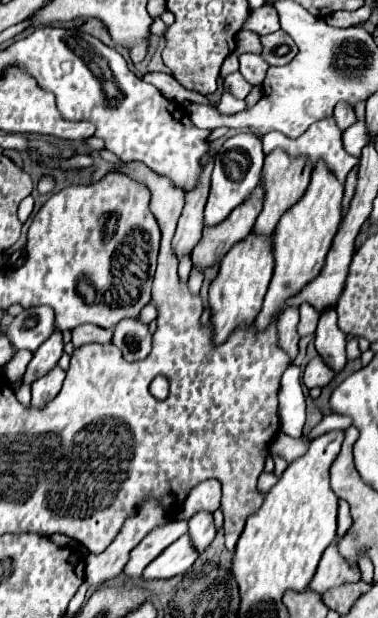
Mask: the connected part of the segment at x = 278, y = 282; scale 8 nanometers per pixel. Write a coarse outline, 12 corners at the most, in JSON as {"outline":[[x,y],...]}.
{"outline":[[324,161],[274,229],[266,329],[318,277],[342,221],[344,183]]}

